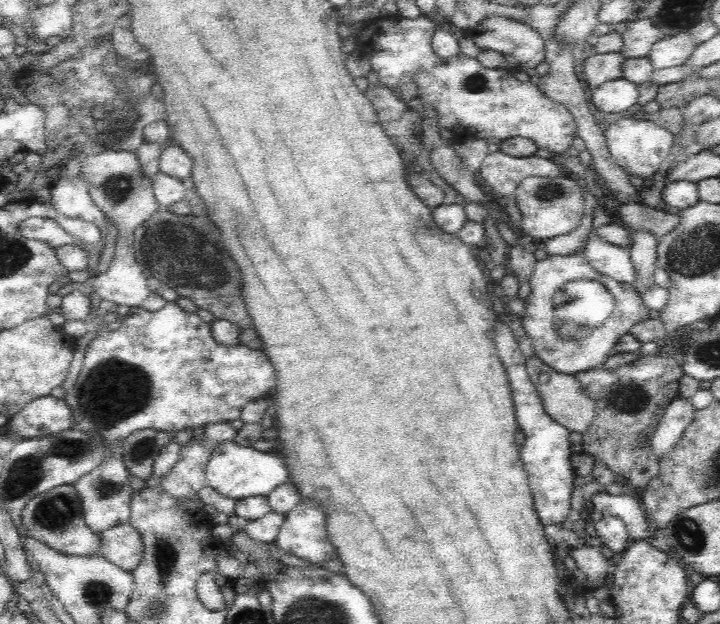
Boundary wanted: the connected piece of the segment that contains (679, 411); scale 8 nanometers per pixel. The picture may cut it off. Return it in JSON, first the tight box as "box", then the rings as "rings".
{"box":[650,396,696,460],"rings":[[[682,396],[674,398],[665,407],[650,440],[652,451],[658,460],[671,449],[673,444],[676,444],[684,429],[694,418],[695,412],[696,408],[692,405],[690,398]]]}

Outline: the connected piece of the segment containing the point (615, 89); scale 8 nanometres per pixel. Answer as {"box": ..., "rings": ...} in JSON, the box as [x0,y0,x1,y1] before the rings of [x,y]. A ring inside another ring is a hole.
{"box":[591,77,638,112],"rings":[[[622,77],[593,89],[591,103],[602,112],[624,112],[636,104],[638,95],[637,84]]]}

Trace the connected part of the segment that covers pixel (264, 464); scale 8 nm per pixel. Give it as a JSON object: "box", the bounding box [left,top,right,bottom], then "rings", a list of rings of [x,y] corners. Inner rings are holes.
{"box":[205,441,288,499],"rings":[[[236,441],[220,442],[214,446],[205,479],[216,492],[241,499],[249,496],[268,496],[269,492],[288,481],[288,470],[280,456],[270,452],[260,452],[256,448],[236,443]]]}

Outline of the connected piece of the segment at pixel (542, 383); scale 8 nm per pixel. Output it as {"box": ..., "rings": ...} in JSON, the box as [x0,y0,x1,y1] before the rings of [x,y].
{"box":[526,356,596,434],"rings":[[[536,356],[527,360],[526,367],[530,380],[533,380],[534,385],[536,385],[544,410],[548,413],[548,416],[568,428],[570,432],[583,434],[596,414],[596,404],[582,391],[581,384],[578,384],[573,375],[554,371]]]}

